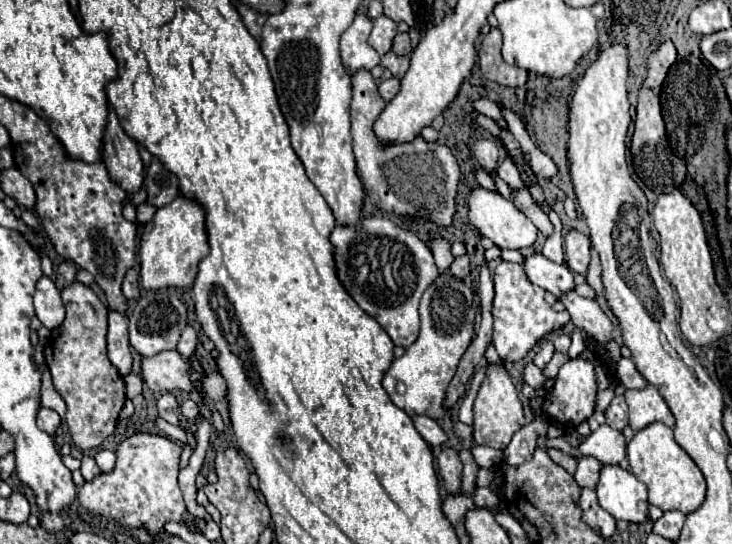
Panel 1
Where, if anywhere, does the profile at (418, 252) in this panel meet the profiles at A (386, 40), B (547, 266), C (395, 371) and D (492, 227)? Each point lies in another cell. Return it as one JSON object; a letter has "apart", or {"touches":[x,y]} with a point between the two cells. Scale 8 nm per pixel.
{"A":"apart","B":"apart","C":{"touches":[419,312]},"D":"apart"}

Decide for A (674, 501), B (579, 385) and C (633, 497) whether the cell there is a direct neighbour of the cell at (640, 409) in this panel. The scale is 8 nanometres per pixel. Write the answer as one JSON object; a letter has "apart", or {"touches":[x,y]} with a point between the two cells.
{"A":{"touches":[655,422]},"B":"apart","C":"apart"}

